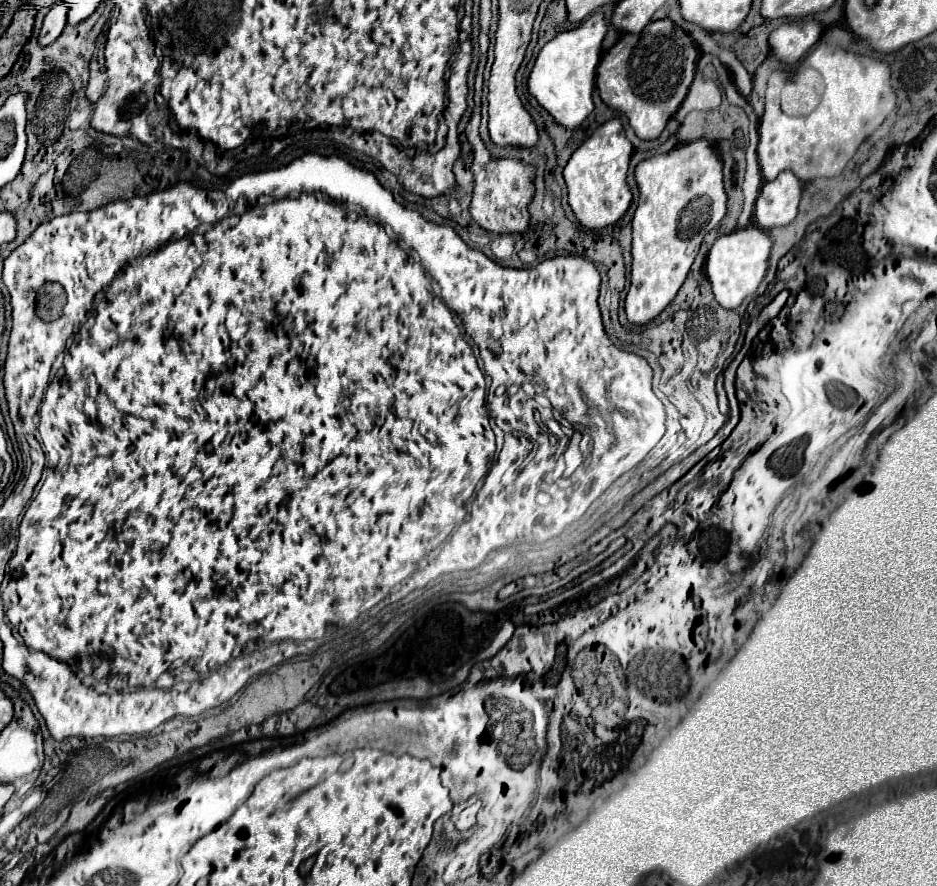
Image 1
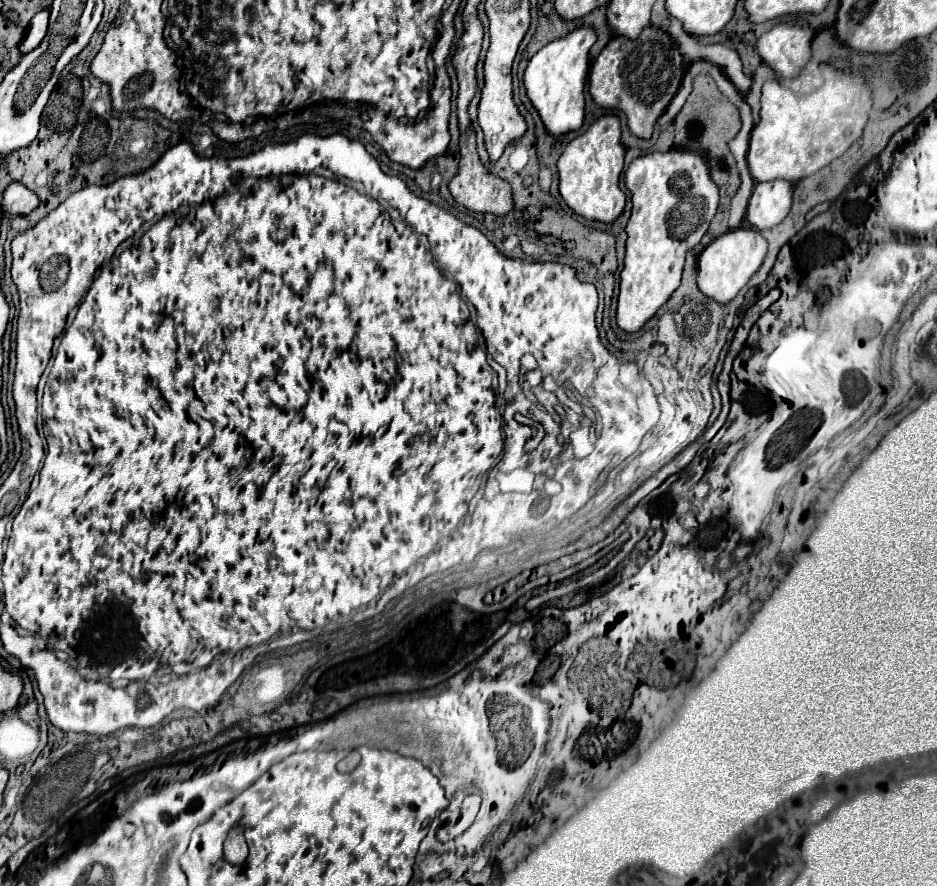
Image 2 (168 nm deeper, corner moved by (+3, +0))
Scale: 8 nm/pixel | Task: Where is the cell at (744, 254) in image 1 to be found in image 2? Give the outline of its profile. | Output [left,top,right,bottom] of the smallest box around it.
[698,229,766,303]

